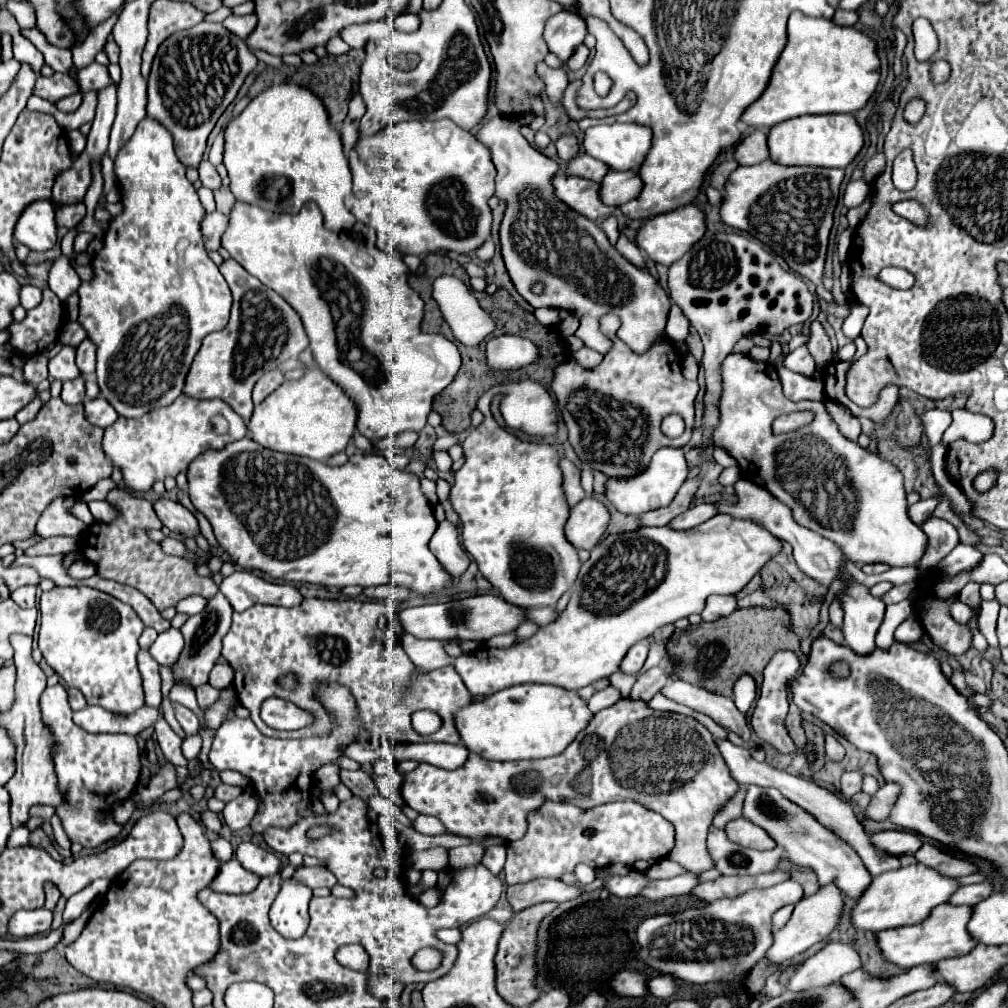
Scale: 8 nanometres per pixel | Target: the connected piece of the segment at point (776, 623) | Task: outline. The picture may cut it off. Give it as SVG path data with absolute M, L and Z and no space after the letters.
M742 608L716 622L702 622L686 630L676 630L666 648L676 656L680 676L686 682L722 696L732 696L734 682L742 674L751 674L756 680L758 697L762 670L770 658L780 650L796 650L800 654L798 638L784 626L786 620L788 616L782 608Z

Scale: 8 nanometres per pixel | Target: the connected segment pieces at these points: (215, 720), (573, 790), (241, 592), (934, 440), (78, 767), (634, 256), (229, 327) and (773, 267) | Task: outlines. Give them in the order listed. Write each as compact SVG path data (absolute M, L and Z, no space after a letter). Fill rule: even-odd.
M222 690L222 696L220 696L222 700L218 702L218 704L214 704L212 708L208 708L206 712L204 712L204 718L206 718L206 730L202 730L200 734L202 734L202 740L204 740L204 744L202 744L202 752L200 752L200 760L204 762L204 766L206 766L206 770L212 770L212 764L208 762L208 752L210 752L210 744L212 744L212 738L214 738L214 732L218 730L218 726L222 724L222 718L224 718L224 714L226 712L230 712L230 704L232 704L232 700L234 700L234 692L230 692L230 690Z
M620 698L620 700L618 700L616 704L612 704L610 708L604 708L604 710L600 710L600 712L596 712L596 714L590 718L588 726L586 726L584 730L578 732L576 740L574 740L562 754L558 754L558 756L544 758L544 760L494 762L494 760L484 760L484 758L480 758L480 756L476 756L476 754L470 754L468 760L466 760L466 764L460 766L460 768L456 768L456 770L442 770L442 768L436 768L436 766L432 766L432 764L420 764L416 770L406 772L406 774L402 776L400 796L402 796L402 800L404 800L406 806L418 810L420 814L430 814L430 816L436 816L438 820L442 820L444 826L446 826L446 830L448 830L450 834L466 836L466 838L472 838L472 840L480 840L480 838L484 838L484 836L486 836L486 838L490 836L490 838L504 838L504 840L508 840L508 842L520 840L520 838L524 836L528 812L540 808L540 804L542 804L546 798L556 800L556 802L558 802L558 800L570 800L572 804L576 804L576 806L580 806L580 808L592 808L592 806L606 804L606 802L616 802L616 800L634 800L634 802L638 802L638 804L642 804L642 806L646 806L646 808L650 808L650 810L654 810L654 812L658 812L658 814L662 814L666 820L670 820L670 822L674 824L674 828L676 828L676 846L674 846L672 852L670 852L670 860L682 864L682 866L684 866L686 870L690 870L690 872L706 872L706 870L710 870L710 868L714 867L712 858L708 856L708 850L706 850L706 832L708 832L708 826L712 824L712 818L720 812L720 808L726 804L726 798L734 796L734 794L738 792L738 788L740 788L740 786L738 786L738 782L730 776L730 770L728 770L728 766L726 766L726 762L724 762L724 758L722 758L722 754L720 754L716 742L714 742L712 732L710 732L704 724L700 724L700 722L694 720L692 716L684 716L684 714L676 714L676 712L664 714L664 712L660 712L660 710L652 710L652 708L648 708L648 704L646 704L644 700ZM480 792L490 794L490 796L494 798L494 802L482 802L482 800L478 800L478 794L480 794Z
M236 570L230 576L224 576L220 592L236 612L244 612L254 604L278 604L292 608L302 600L302 594L292 584L266 582L250 570Z
M930 410L926 414L922 414L922 424L924 424L924 430L928 434L928 440L932 444L932 448L940 448L942 446L942 434L944 430L950 426L952 422L952 414L950 410Z
M56 684L56 686L48 686L42 694L42 700L40 700L40 706L42 706L42 712L44 712L44 722L50 726L50 730L54 732L54 738L56 738L56 750L54 750L54 764L56 764L56 774L58 774L58 780L60 780L60 790L64 792L64 804L60 808L56 808L56 812L60 814L62 818L62 824L70 836L72 842L80 842L82 846L100 846L102 842L114 838L122 826L118 826L110 814L110 806L112 802L120 802L120 800L126 800L130 798L132 790L136 788L138 784L138 778L140 778L140 748L138 748L138 742L136 738L132 736L112 736L112 734L90 734L86 730L82 730L80 726L76 726L72 722L72 708L66 700L66 688L62 684ZM106 810L106 824L102 824L98 820L98 814Z
M620 232L620 238L618 238L618 242L616 242L616 250L618 250L626 260L630 260L632 264L636 264L636 266L640 266L640 268L646 266L646 264L644 264L644 260L646 260L644 252L640 252L640 248L638 248L634 242L630 242L622 232Z
M224 260L220 264L220 272L226 278L234 298L232 314L222 330L210 332L202 340L202 348L198 350L188 372L184 394L192 398L220 398L248 422L252 416L250 394L258 378L264 372L278 368L284 360L296 358L302 350L306 350L308 336L294 308L282 296L278 296L278 292L250 276L236 260Z
M706 234L678 262L670 266L668 288L670 298L682 308L684 316L690 320L690 324L696 328L704 342L704 452L710 446L712 432L720 422L720 368L724 358L732 352L734 344L750 332L758 332L762 336L776 336L794 324L804 324L812 316L814 296L804 284L804 280L784 270L760 240L746 238L742 234Z

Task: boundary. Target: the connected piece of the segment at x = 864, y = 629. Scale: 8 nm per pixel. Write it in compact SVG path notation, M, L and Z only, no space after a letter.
M848 580L836 598L844 602L844 638L858 654L870 654L874 650L874 636L884 620L884 602L870 594L870 588Z

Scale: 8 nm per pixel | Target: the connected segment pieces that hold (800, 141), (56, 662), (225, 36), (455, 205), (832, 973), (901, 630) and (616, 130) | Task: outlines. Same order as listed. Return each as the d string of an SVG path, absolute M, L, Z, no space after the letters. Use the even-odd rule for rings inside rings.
M806 114L772 126L768 134L770 160L776 160L784 166L846 168L858 156L862 146L864 132L854 114Z
M54 586L40 598L40 614L42 614L42 626L40 626L38 646L46 662L66 682L66 686L78 688L90 706L100 706L112 714L126 716L144 706L142 674L138 672L136 666L136 654L140 650L138 638L140 632L144 630L144 624L132 610L132 606L88 586L70 586L70 588Z
M200 22L162 42L156 54L156 68L148 82L148 96L156 96L156 102L148 102L146 112L172 132L174 150L180 162L198 168L208 134L226 106L236 98L244 78L254 70L254 66L256 56L250 52L246 42L216 22ZM178 42L188 42L188 62L186 54L180 54Z
M414 120L392 124L374 136L360 138L348 152L348 162L354 174L354 188L346 198L346 208L368 228L376 230L378 234L386 234L388 246L392 250L414 256L440 250L468 254L474 252L490 236L492 212L488 200L494 194L496 168L488 148L484 148L484 144L480 144L470 132L452 124L452 120Z
M830 942L826 948L810 956L788 982L786 990L800 992L804 988L816 988L838 982L844 974L850 974L862 966L860 954L852 944Z
M910 616L906 618L898 628L896 628L896 640L898 642L904 642L904 644L910 644L910 642L918 642L920 636L924 634L920 622L916 616Z
M600 124L584 132L582 148L612 170L638 170L652 146L652 130L644 124Z

